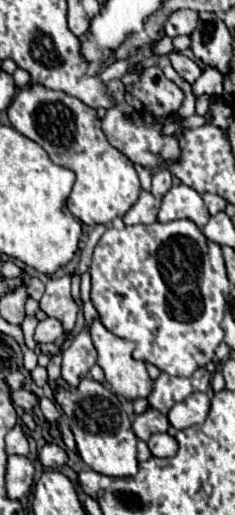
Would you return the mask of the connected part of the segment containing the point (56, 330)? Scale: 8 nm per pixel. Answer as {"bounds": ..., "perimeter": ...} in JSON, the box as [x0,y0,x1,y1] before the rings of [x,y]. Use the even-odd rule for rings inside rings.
{"bounds":[34,319,64,345],"perimeter":[[[42,319],[42,321],[36,325],[34,341],[40,343],[40,345],[56,343],[62,335],[64,335],[64,329],[62,329],[62,323],[60,323],[58,319]]]}

